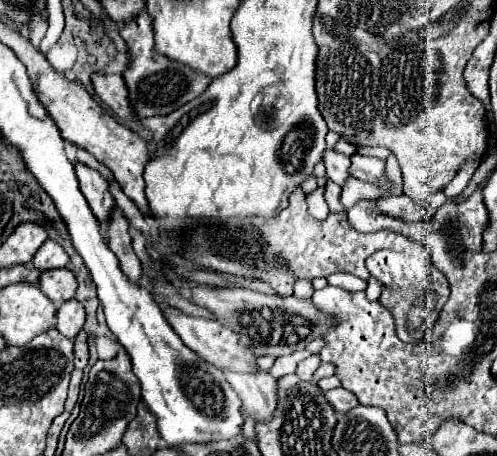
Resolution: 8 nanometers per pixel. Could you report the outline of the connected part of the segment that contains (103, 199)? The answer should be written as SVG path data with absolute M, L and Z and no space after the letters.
M75 163L75 173L77 173L81 191L83 191L85 199L87 199L87 203L89 203L91 211L101 221L101 231L105 235L105 225L103 223L107 221L111 209L115 207L113 195L109 193L109 183L99 171L91 169L85 163Z

